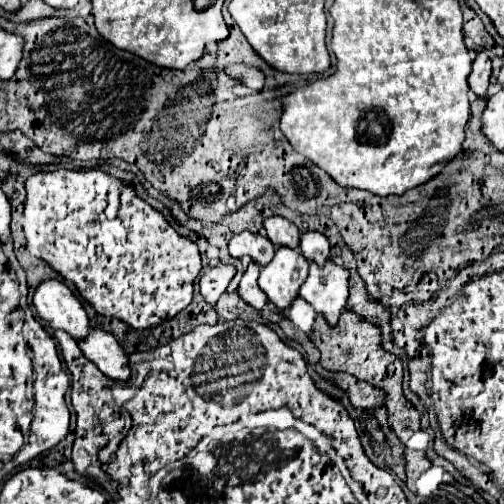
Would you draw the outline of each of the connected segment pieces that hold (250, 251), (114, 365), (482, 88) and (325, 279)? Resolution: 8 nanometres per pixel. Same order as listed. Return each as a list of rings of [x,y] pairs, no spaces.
[[[250,230],[236,234],[230,242],[228,242],[228,252],[234,258],[242,258],[242,256],[250,256],[254,262],[258,262],[260,266],[268,264],[274,256],[274,246],[272,242],[268,242],[268,236],[256,232],[252,234]]]
[[[90,328],[88,338],[78,344],[82,354],[98,366],[102,374],[106,374],[112,380],[128,380],[130,378],[130,366],[128,358],[118,344],[118,340],[102,330],[102,328]]]
[[[482,50],[476,52],[476,60],[474,60],[472,72],[468,76],[468,84],[470,84],[470,88],[472,88],[474,94],[478,94],[478,96],[486,94],[488,84],[490,84],[490,70],[492,70],[490,58]]]
[[[332,258],[324,266],[316,266],[310,262],[310,274],[300,286],[300,296],[314,306],[316,312],[324,314],[330,326],[338,322],[342,308],[348,298],[348,268],[336,264]]]

